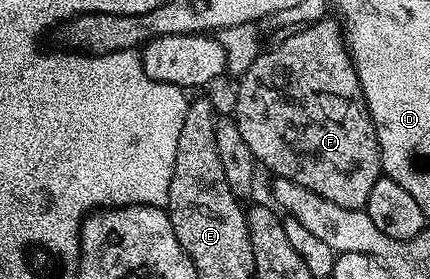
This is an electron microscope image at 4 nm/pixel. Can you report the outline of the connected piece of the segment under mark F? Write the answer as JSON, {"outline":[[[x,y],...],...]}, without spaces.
{"outline":[[[326,16],[317,22],[294,29],[288,36],[290,38],[283,39],[278,46],[273,46],[270,50],[268,48],[262,49],[258,58],[247,68],[245,74],[239,78],[239,81],[236,83],[238,84],[237,99],[233,102],[231,117],[236,122],[239,132],[243,135],[247,148],[251,148],[254,158],[257,159],[264,169],[266,166],[270,170],[270,175],[291,180],[295,184],[299,184],[303,188],[323,196],[323,200],[331,200],[343,208],[362,209],[367,196],[371,196],[371,188],[375,188],[375,180],[382,177],[383,174],[381,169],[381,149],[377,143],[377,133],[373,127],[373,121],[361,91],[359,76],[353,67],[353,61],[349,55],[349,47],[345,44],[342,23],[336,17]]]}

